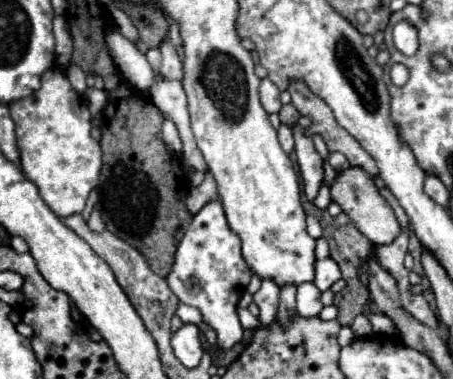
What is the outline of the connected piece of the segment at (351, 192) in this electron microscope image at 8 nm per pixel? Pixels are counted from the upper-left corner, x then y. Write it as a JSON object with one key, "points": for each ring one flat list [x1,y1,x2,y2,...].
{"points":[[347,168,345,172,341,172,339,180,331,186,331,198,333,202,337,202,341,206,341,210,355,222,355,226,375,244,375,246,381,246,381,244,391,244,399,232,401,232,401,226,395,218,395,212,393,208,379,196,377,192,377,186,373,184,373,178,361,170,361,168]]}

